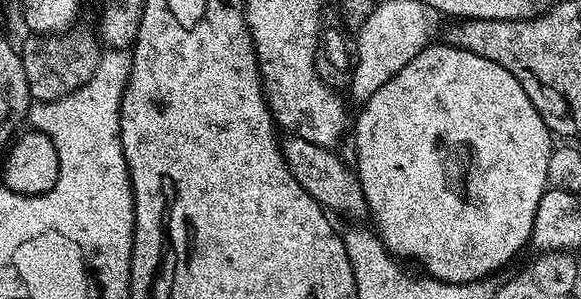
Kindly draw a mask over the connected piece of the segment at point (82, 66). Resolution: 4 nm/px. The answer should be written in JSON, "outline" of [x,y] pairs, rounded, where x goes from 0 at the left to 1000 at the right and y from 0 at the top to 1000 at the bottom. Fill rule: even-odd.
{"outline":[[[124,100],[88,117],[45,120],[31,161],[41,214],[43,264],[48,268],[52,324],[64,341],[93,341],[136,301],[164,247],[174,194],[172,164],[151,107]]]}

